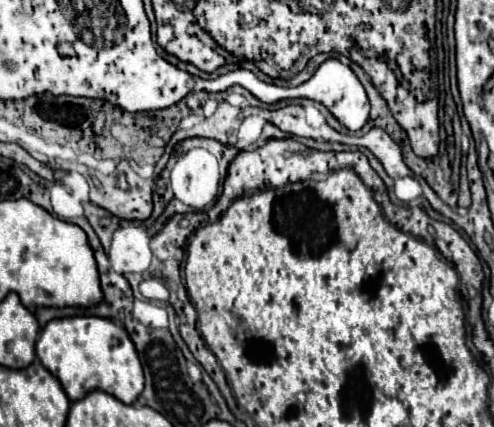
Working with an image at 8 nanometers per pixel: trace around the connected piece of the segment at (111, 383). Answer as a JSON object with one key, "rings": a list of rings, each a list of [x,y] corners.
{"rings":[[[75,315],[51,319],[37,341],[37,359],[53,373],[71,401],[81,399],[93,389],[105,391],[123,403],[135,403],[143,391],[143,367],[135,343],[121,323],[97,315]]]}

